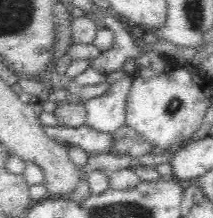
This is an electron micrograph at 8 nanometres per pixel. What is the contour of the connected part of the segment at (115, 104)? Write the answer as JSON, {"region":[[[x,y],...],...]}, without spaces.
{"region":[[[122,70],[122,77],[103,91],[102,95],[84,101],[88,113],[87,124],[101,131],[116,132],[116,129],[126,123],[127,99],[135,70]]]}

